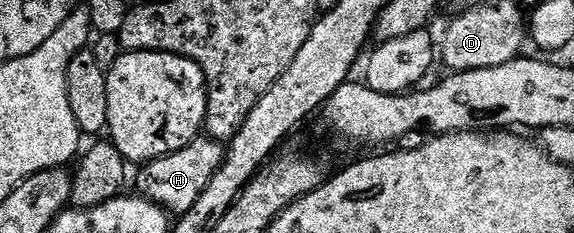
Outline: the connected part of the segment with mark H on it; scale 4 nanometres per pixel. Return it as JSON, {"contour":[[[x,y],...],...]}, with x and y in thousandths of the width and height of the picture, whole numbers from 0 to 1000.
{"contour":[[[368,592],[345,597],[329,635],[300,652],[294,670],[284,670],[249,708],[242,725],[244,760],[240,738],[233,790],[244,803],[239,807],[242,837],[254,858],[268,863],[294,914],[329,910],[338,867],[345,867],[352,824],[359,815],[359,798],[366,798],[373,747],[380,747],[390,691],[392,648],[392,622],[385,605]]]}

